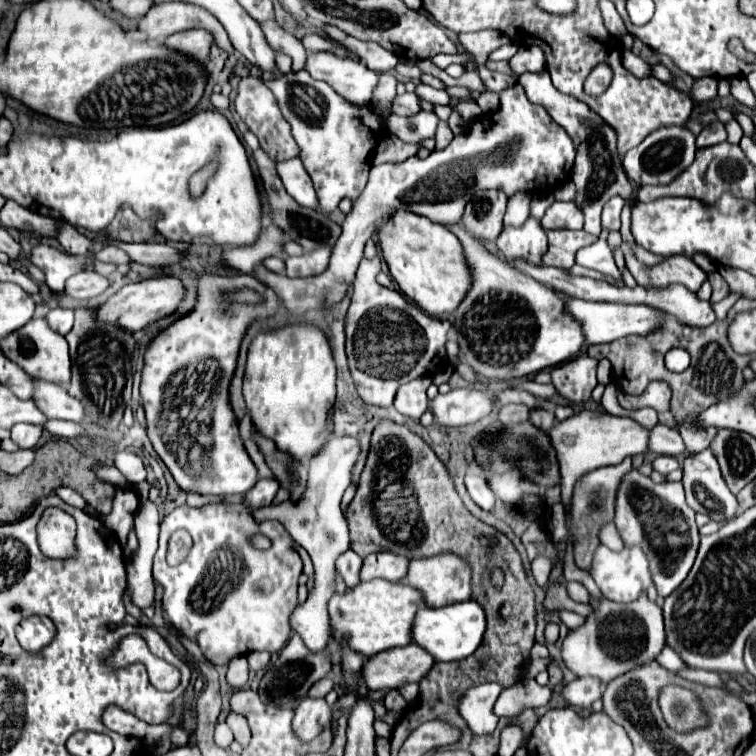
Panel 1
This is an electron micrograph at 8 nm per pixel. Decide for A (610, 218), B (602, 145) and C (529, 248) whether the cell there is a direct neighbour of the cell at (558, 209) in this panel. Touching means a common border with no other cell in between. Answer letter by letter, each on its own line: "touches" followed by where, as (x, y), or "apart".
A: apart
B: touches (581, 212)
C: touches (542, 225)

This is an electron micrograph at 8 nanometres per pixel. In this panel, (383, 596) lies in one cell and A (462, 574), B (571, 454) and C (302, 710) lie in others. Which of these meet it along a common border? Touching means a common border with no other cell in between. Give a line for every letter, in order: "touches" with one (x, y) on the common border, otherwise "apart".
A: touches (416, 589)
B: apart
C: apart

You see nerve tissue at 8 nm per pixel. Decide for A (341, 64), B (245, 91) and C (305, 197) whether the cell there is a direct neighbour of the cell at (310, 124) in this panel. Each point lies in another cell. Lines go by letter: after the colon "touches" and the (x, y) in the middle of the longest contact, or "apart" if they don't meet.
A: touches (334, 89)
B: touches (284, 117)
C: touches (311, 180)

